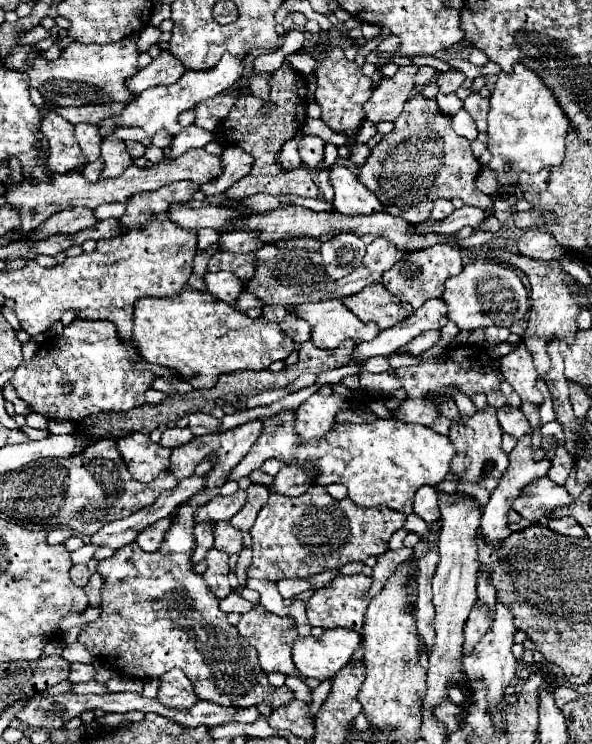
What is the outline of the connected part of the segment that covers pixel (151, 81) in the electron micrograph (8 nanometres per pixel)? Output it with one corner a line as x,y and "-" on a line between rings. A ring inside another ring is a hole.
162,51
146,69
138,71
126,81
126,87
134,97
138,97
144,89
154,85
172,85
186,73
186,67
172,57
168,51

